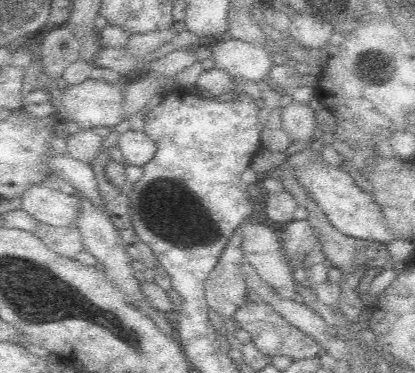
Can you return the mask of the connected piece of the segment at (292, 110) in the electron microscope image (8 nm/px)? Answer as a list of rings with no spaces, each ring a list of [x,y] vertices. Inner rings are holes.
[[[291,103],[283,107],[281,115],[281,128],[288,134],[290,141],[312,141],[312,135],[317,129],[316,114],[309,107],[309,103]]]

